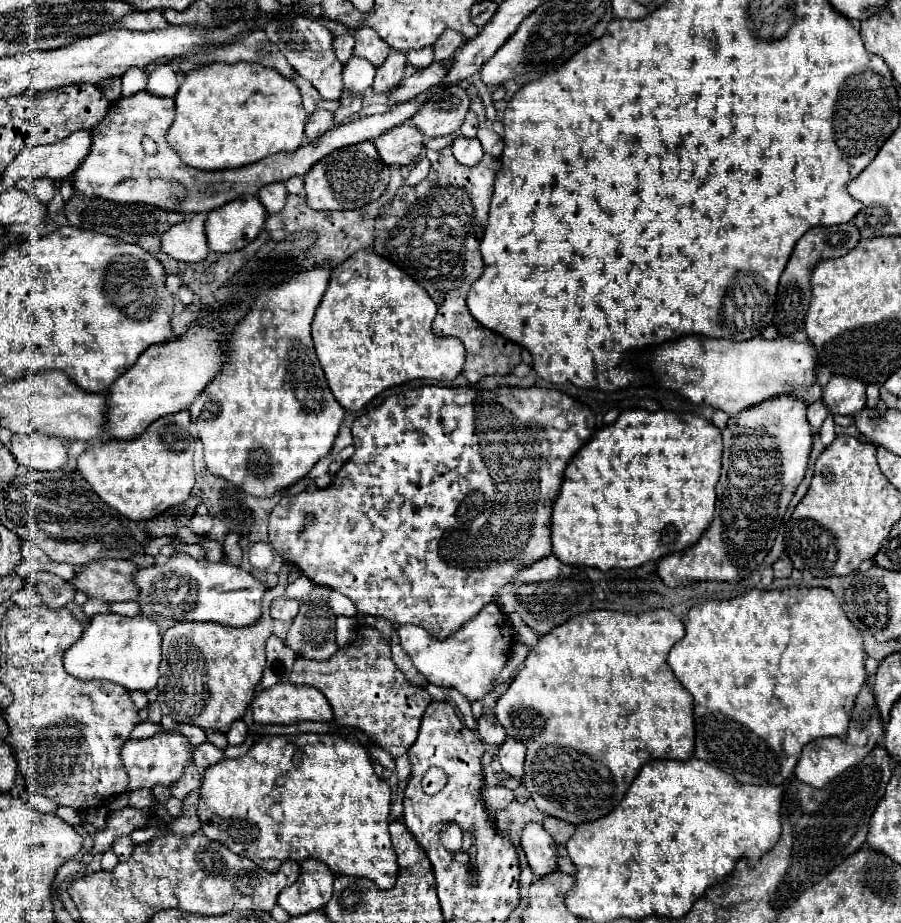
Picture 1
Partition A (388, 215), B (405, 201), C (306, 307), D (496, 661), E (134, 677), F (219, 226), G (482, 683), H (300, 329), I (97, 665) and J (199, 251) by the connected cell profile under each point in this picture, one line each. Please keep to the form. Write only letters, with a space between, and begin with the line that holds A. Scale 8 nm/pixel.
A B
C H
D G
E I
F
J

